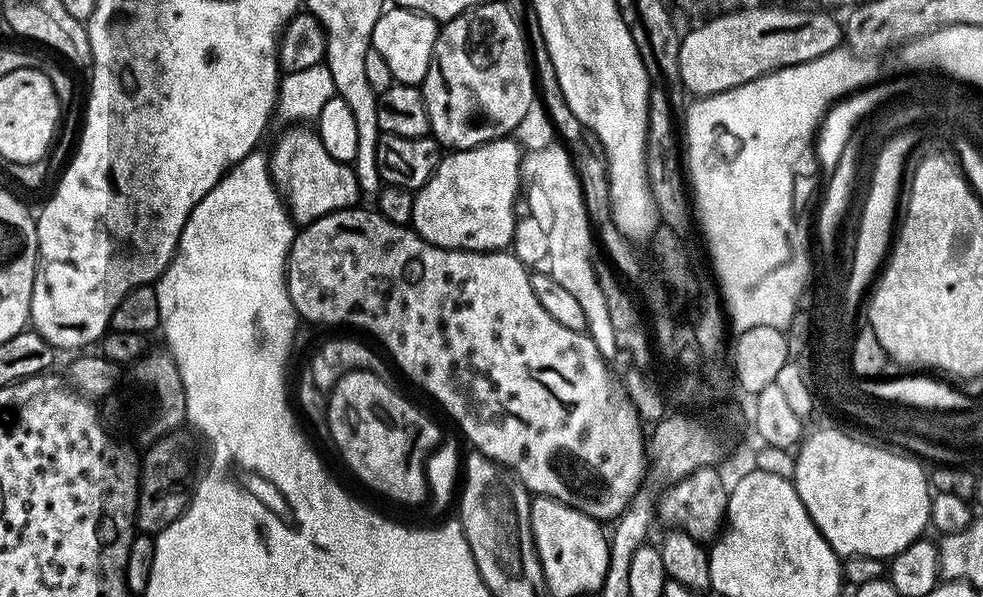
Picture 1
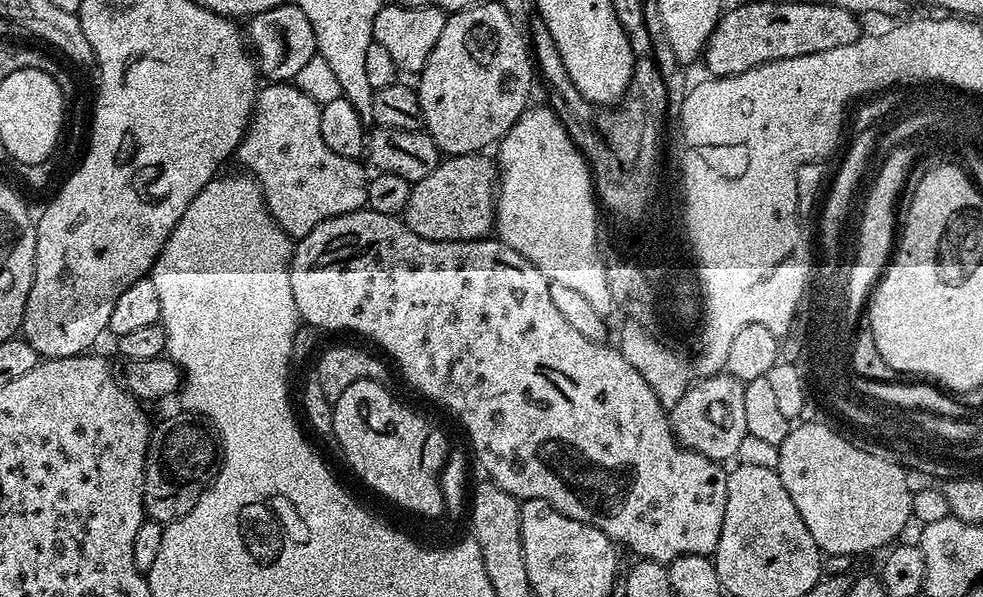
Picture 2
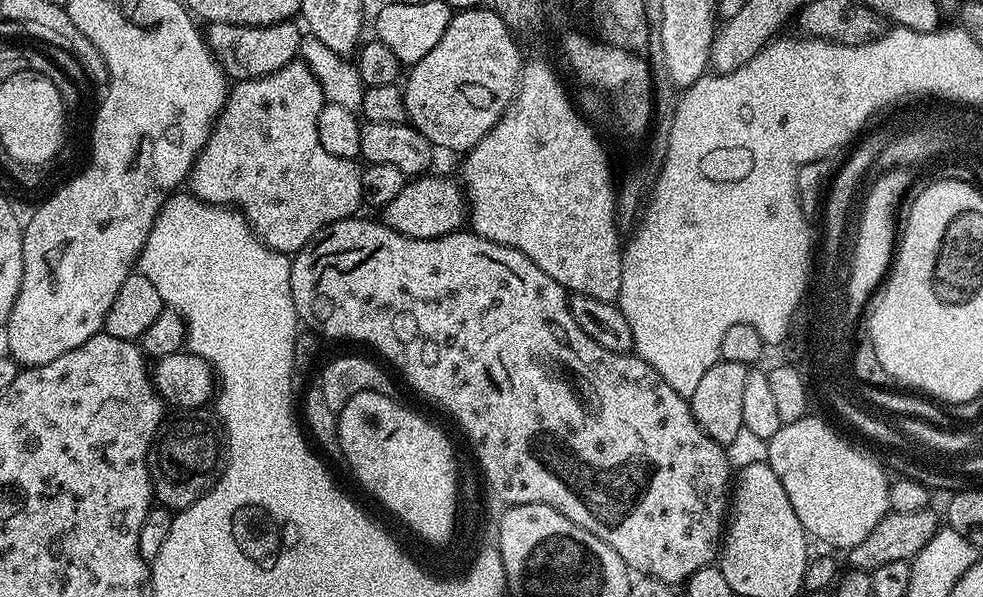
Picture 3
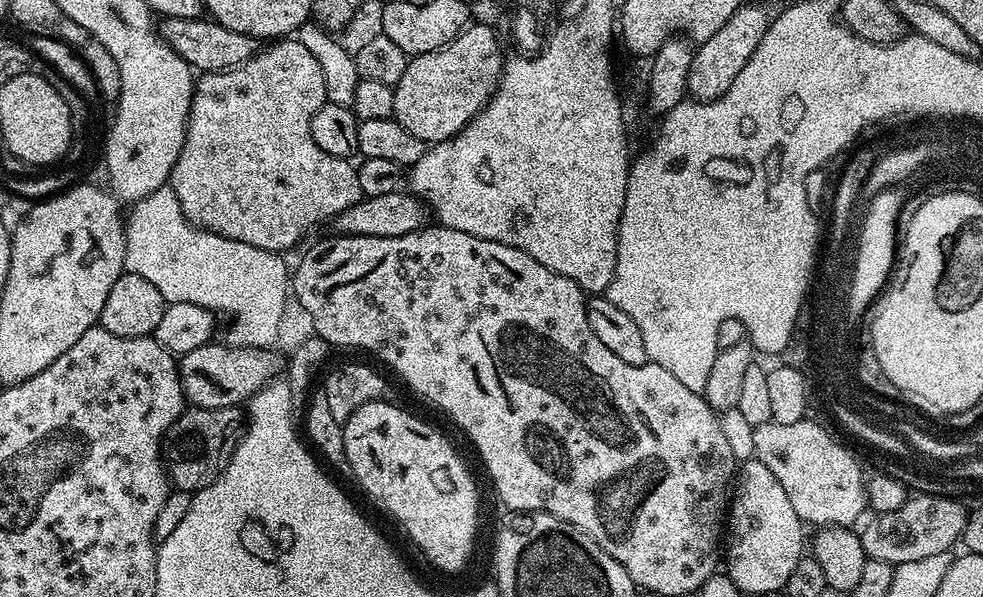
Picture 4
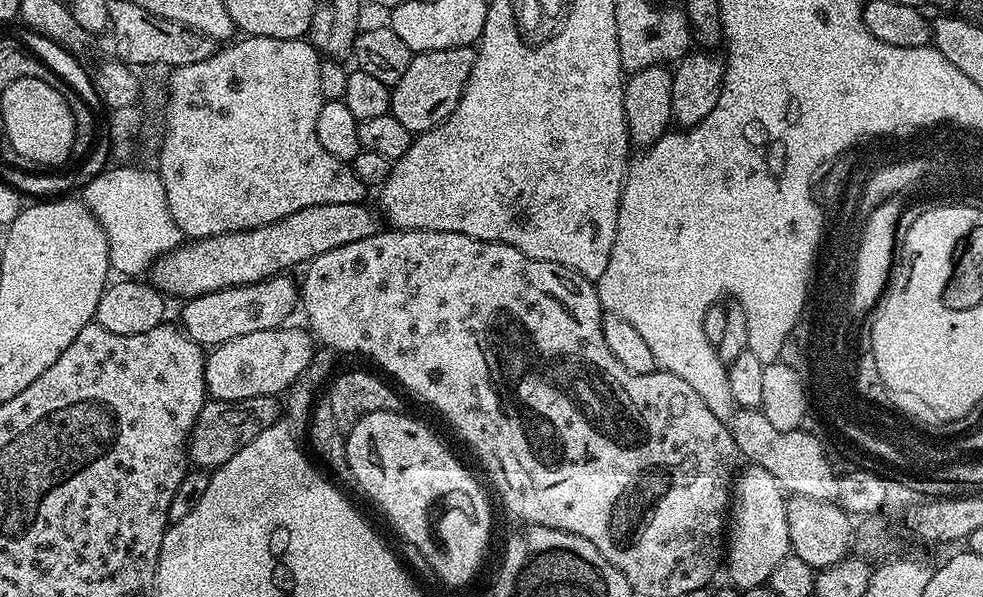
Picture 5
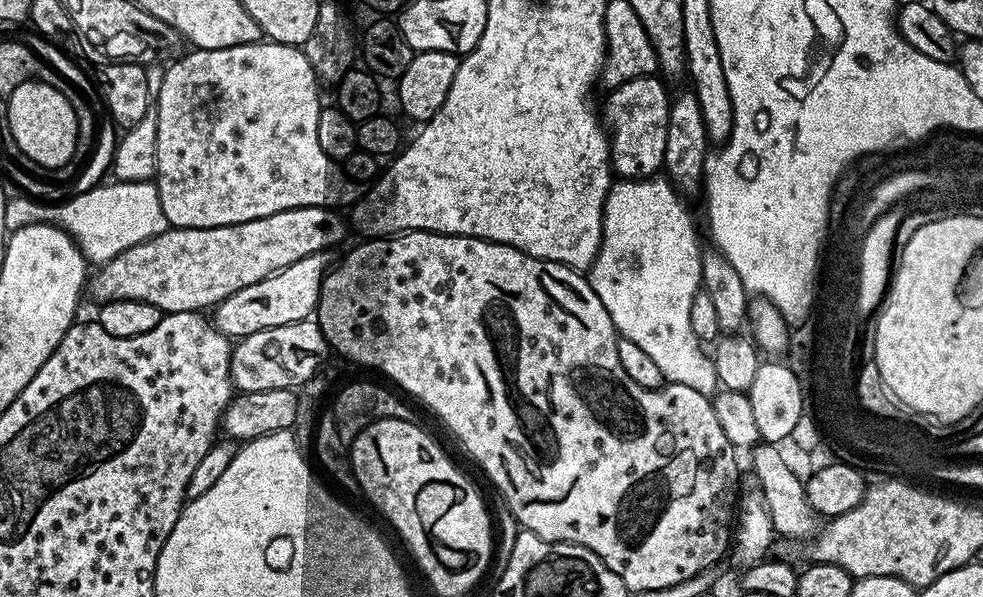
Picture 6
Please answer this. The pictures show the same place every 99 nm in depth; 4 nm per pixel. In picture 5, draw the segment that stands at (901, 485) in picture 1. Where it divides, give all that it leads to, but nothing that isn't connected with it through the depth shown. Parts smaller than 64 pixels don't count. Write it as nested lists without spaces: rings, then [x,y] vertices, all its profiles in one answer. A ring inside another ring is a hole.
[[[741,408],[733,411],[730,427],[737,453],[747,463],[762,466],[762,470],[770,470],[770,474],[778,478],[780,487],[785,493],[825,502],[836,500],[838,472],[832,469],[832,464],[828,461],[818,437],[811,436],[810,433],[804,432],[805,430],[794,432],[774,430],[774,426],[770,426],[770,422],[766,419],[766,414],[759,408]]]

